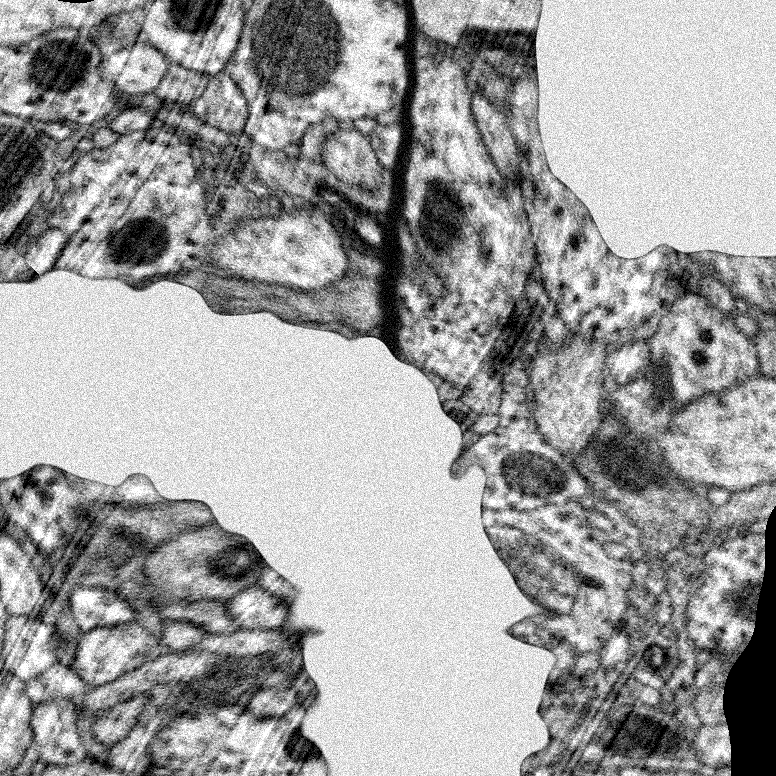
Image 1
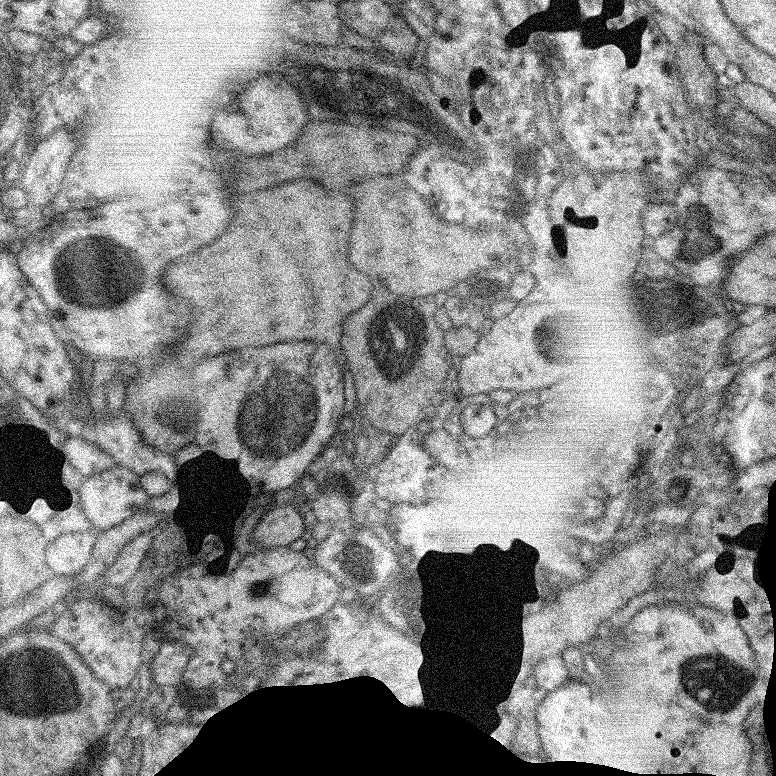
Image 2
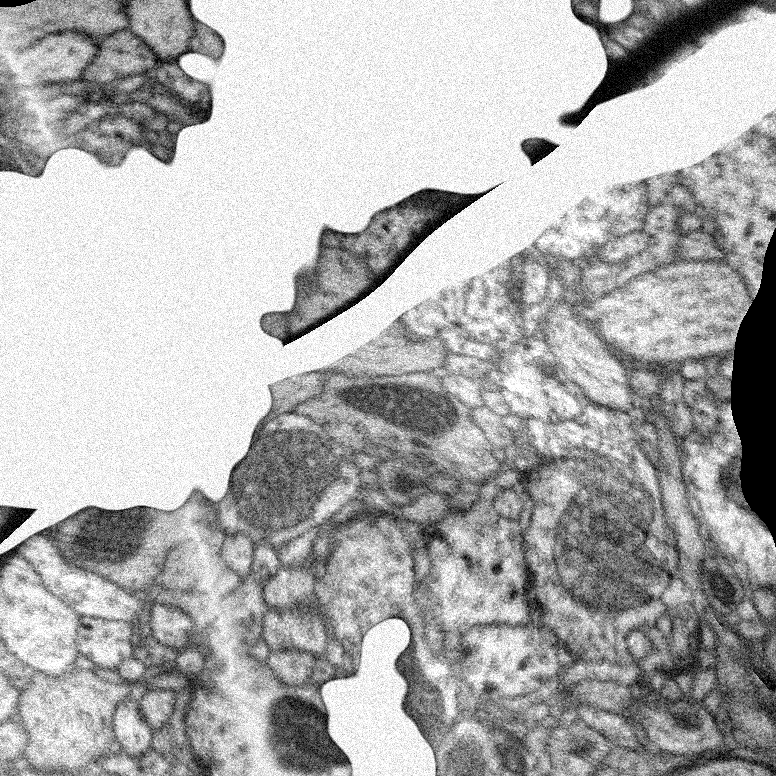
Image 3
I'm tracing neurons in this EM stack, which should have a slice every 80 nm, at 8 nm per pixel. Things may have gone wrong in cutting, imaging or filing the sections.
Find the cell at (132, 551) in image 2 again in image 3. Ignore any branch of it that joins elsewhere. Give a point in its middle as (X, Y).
(154, 708)

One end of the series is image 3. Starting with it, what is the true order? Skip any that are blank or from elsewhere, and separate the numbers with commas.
3, 1, 2

